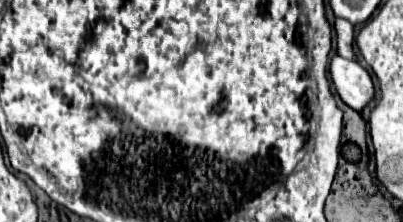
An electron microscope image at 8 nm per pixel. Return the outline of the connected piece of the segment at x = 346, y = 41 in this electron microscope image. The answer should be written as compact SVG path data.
M336 19L336 35L338 35L338 55L350 61L358 61L354 55L354 25L346 19Z

